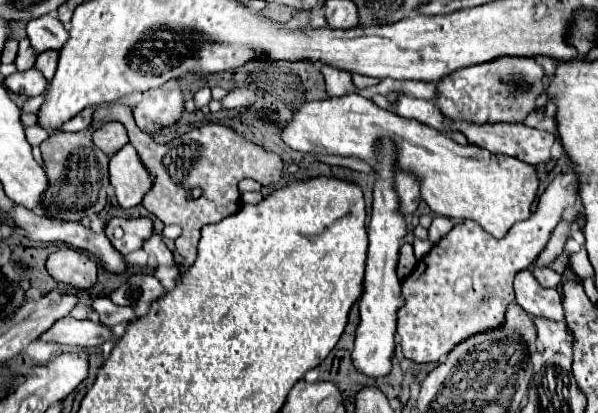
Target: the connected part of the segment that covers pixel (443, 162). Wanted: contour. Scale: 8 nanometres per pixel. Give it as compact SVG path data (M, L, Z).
M360 95L304 103L294 111L290 123L282 127L280 137L294 151L348 155L368 163L374 161L374 141L378 137L394 137L400 155L398 169L410 169L410 173L422 177L422 199L428 207L444 217L472 219L496 239L502 239L514 223L530 217L530 207L538 193L538 175L532 165L476 145L458 145L448 135L384 111Z

